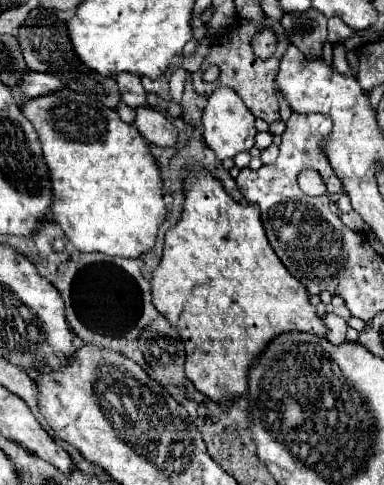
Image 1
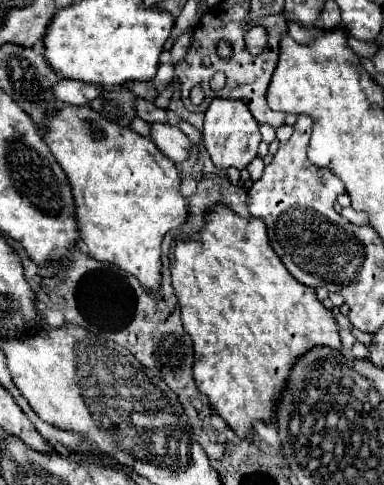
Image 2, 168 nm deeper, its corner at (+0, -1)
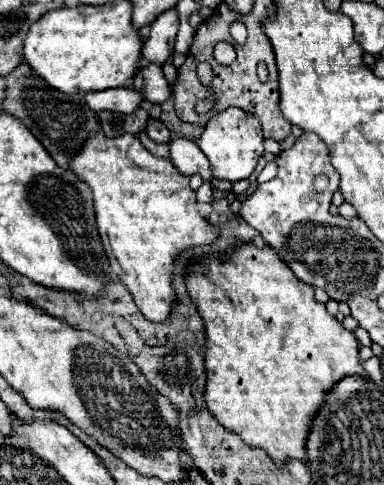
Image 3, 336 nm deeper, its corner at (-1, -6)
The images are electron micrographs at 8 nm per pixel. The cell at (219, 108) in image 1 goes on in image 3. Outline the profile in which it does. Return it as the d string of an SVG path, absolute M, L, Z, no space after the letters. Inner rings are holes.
M227 108L219 114L215 114L207 126L201 138L197 140L203 154L209 158L213 166L215 178L225 178L229 182L237 182L243 178L249 178L251 172L257 166L257 160L263 156L263 134L261 134L261 122L251 112L245 112L241 108Z

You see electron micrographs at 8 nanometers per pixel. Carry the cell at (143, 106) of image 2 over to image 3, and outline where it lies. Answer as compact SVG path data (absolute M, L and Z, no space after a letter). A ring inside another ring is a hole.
M149 120L145 132L147 132L147 136L149 136L153 142L169 142L169 140L171 140L169 130L167 130L165 124L159 122L159 120Z

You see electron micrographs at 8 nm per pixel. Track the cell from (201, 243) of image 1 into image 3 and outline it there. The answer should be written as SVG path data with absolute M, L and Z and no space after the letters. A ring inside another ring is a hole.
M243 244L239 248L235 248L231 260L219 262L219 260L209 260L209 272L205 272L203 264L195 264L193 272L187 276L187 288L189 294L193 298L193 302L197 304L203 322L205 322L205 330L207 330L207 358L205 358L205 368L207 368L207 390L205 390L205 400L209 406L209 412L215 416L215 420L225 426L229 432L235 432L241 436L241 440L247 446L255 446L255 448L263 448L273 462L281 468L287 460L301 460L305 462L305 436L309 436L309 424L313 422L313 416L319 412L319 408L325 404L325 392L333 390L333 386L337 382L341 382L343 378L351 376L351 374L359 374L363 378L367 378L363 366L361 366L361 358L359 358L359 342L355 338L353 332L349 332L343 324L337 322L335 316L331 316L325 310L325 304L315 302L313 298L313 286L301 284L301 280L297 280L293 276L293 272L289 272L287 264L269 248L257 248L255 244Z

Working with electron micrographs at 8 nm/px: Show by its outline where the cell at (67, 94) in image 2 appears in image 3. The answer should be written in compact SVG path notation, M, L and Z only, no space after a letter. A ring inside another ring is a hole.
M121 86L121 88L101 90L101 92L89 92L85 94L85 100L95 112L111 110L111 112L121 112L121 114L131 114L141 106L145 96L133 88Z

